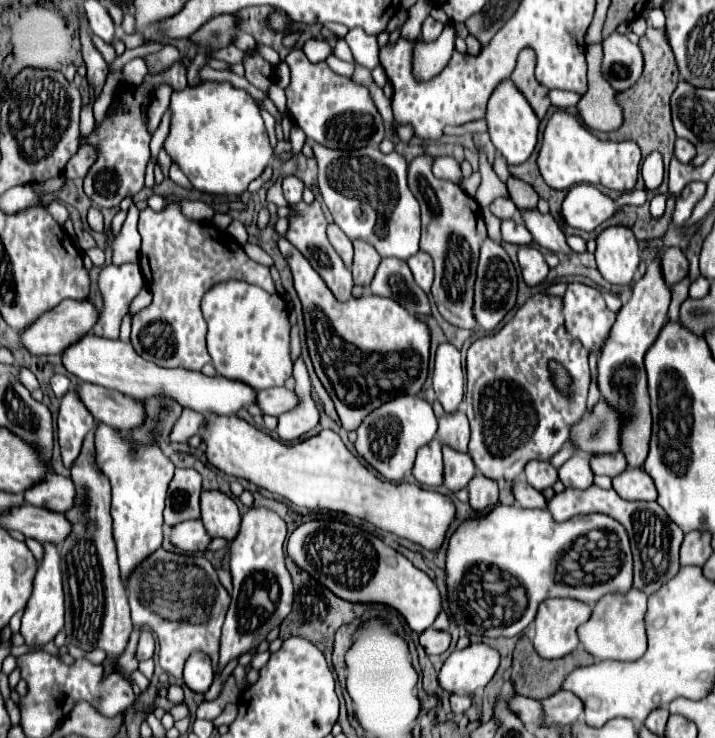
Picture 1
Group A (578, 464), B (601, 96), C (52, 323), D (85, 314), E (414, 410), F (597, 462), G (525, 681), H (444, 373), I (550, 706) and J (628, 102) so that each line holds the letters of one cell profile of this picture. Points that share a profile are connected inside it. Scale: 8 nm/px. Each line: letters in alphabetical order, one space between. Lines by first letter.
A
B
C D
E
F
G
H
I
J

